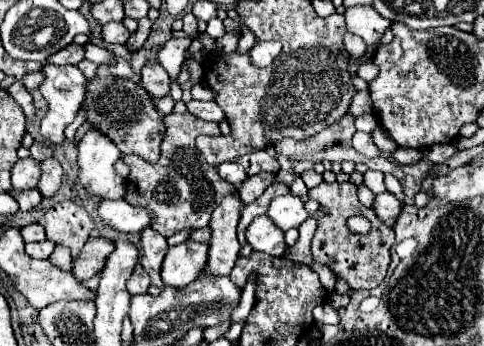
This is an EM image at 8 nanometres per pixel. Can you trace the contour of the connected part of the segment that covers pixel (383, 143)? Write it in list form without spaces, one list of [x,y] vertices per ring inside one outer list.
[[[376,126],[370,136],[372,136],[374,144],[376,144],[376,146],[384,152],[384,156],[388,156],[388,158],[390,158],[390,154],[398,148],[398,144],[390,138],[390,134],[386,134],[386,130],[382,130],[382,126]]]

